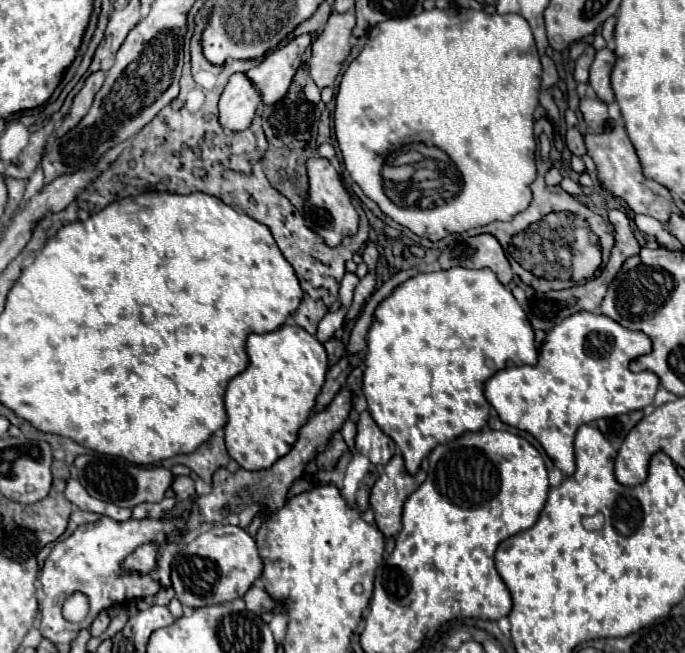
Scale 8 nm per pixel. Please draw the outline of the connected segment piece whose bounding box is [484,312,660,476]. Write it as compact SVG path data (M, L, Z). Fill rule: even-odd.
M578 312L560 324L556 324L538 356L536 366L512 366L506 370L496 372L484 386L486 400L494 406L500 420L508 426L514 426L518 430L524 430L532 434L544 448L544 452L550 456L554 466L564 474L572 476L576 470L574 464L574 434L582 424L596 422L600 418L612 418L618 414L628 414L634 410L642 410L652 404L654 394L660 386L660 378L652 372L630 372L630 362L642 354L648 354L652 350L652 342L644 332L632 332L618 322L610 320L604 314L592 314L592 312Z

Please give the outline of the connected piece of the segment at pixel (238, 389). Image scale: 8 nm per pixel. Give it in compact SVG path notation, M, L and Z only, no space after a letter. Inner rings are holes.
M284 324L276 332L268 334L250 334L246 342L246 352L250 358L248 368L234 376L226 388L224 404L228 412L228 422L224 426L226 448L228 454L240 464L244 470L266 470L278 458L288 454L292 442L296 442L296 434L300 426L308 422L312 406L316 406L316 396L320 394L328 370L328 356L324 346L300 326Z

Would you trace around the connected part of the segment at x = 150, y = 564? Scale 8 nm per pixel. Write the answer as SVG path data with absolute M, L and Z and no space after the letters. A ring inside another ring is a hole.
M144 544L136 548L132 556L126 560L126 568L130 570L140 570L140 572L150 572L156 566L156 556L158 556L158 546L156 544Z

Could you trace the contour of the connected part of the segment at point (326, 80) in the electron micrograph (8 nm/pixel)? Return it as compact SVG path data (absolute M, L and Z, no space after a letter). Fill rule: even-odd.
M332 14L324 32L312 42L310 76L318 88L332 86L340 74L342 62L350 54L350 36L354 28L354 14Z

